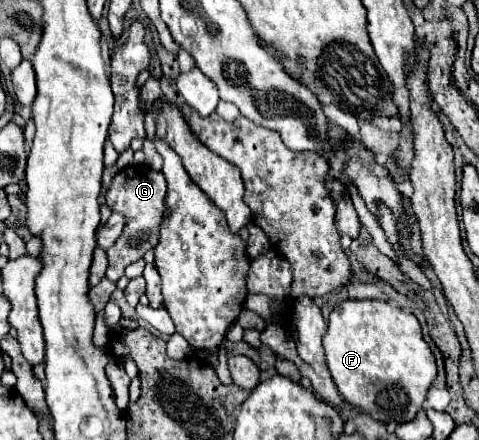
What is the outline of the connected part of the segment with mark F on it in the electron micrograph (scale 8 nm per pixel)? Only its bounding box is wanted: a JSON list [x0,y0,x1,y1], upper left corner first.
[323,299,437,423]

